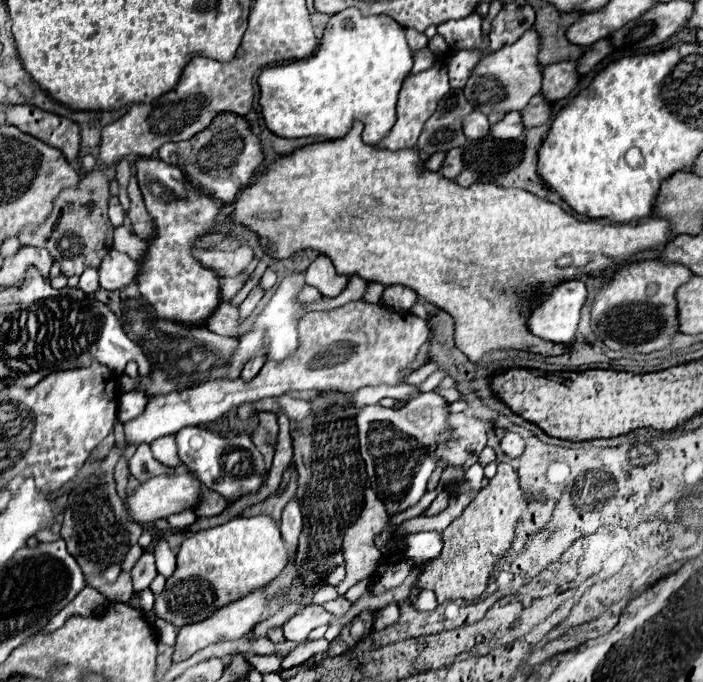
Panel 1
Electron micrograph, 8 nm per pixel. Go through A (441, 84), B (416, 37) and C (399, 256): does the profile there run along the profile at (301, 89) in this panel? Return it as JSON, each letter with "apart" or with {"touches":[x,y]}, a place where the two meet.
{"A":{"touches":[395,111]},"B":{"touches":[407,41]},"C":{"touches":[346,134]}}

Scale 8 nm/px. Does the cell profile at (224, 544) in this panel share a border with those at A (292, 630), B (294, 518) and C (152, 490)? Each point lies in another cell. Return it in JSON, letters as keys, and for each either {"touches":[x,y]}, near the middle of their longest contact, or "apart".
{"A":"apart","B":{"touches":[283,539]},"C":"apart"}

